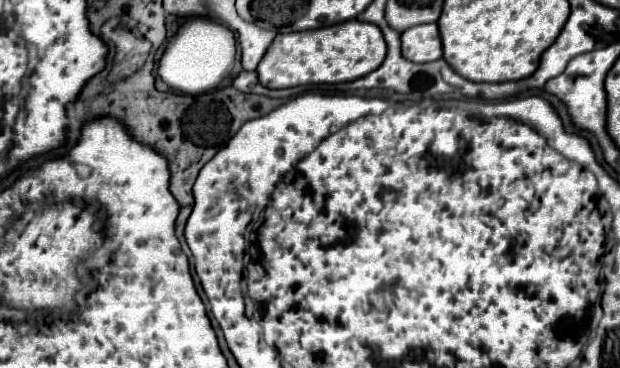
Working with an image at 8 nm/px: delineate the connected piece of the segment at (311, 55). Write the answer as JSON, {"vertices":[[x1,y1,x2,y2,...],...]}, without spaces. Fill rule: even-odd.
{"vertices":[[350,20,334,26,278,34,266,52,266,58,256,68,258,80,266,88,294,88,304,84,340,84,358,80,374,72,386,56,386,42,378,26]]}

